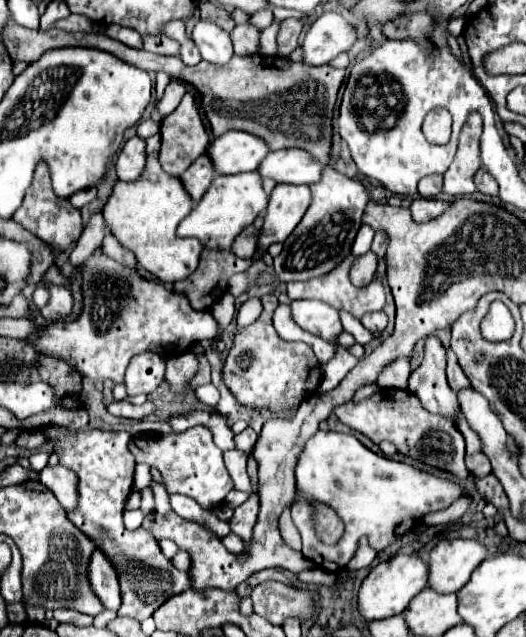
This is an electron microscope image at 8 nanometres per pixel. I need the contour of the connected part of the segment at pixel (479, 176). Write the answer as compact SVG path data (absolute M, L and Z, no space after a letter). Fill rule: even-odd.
M482 167L474 173L474 183L476 183L478 191L482 191L482 193L488 193L488 195L492 195L492 197L499 193L499 186L496 179L490 177L488 171L482 171Z

